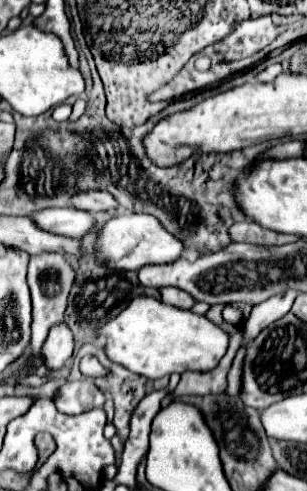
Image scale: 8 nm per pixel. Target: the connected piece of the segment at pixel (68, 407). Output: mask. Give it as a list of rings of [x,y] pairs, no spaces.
[[[69,381],[57,389],[53,403],[65,415],[81,415],[95,407],[103,407],[105,397],[93,381]]]

